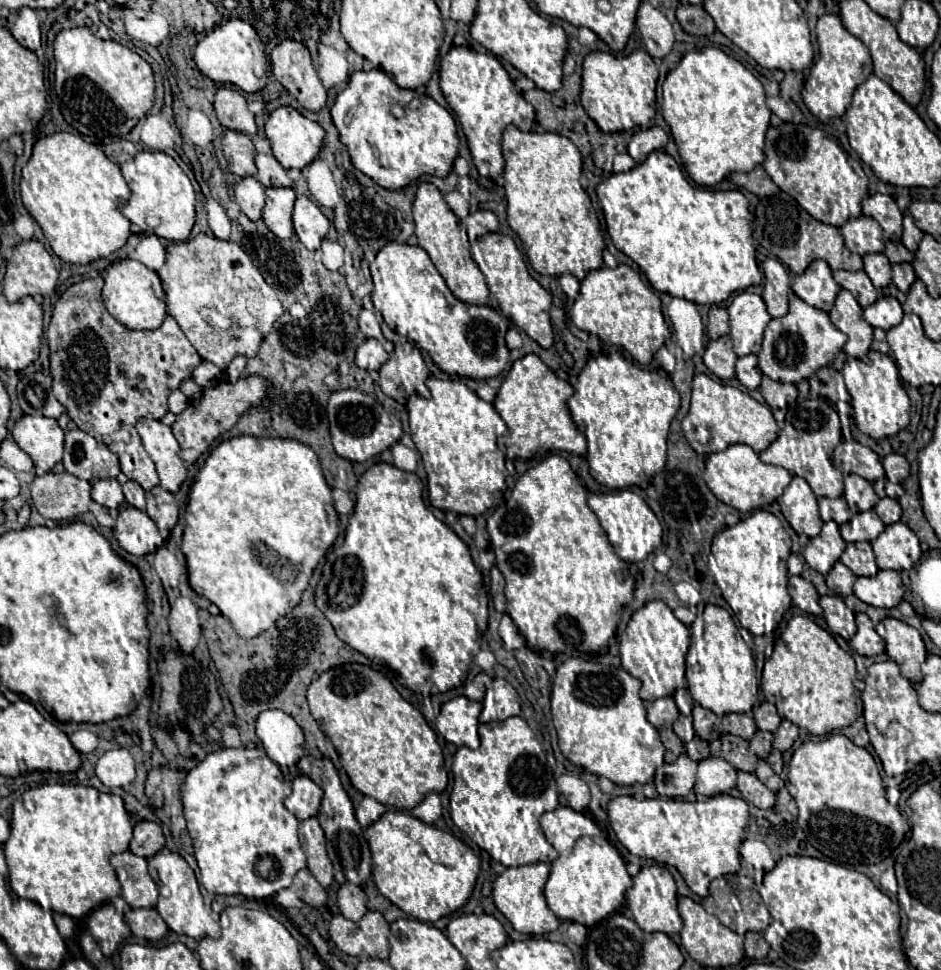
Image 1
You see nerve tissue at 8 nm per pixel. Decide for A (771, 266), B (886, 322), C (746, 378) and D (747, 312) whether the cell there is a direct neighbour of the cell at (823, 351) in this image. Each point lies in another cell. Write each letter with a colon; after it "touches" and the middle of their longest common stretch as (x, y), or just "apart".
A: touches (788, 308)
B: apart
C: touches (759, 365)
D: touches (762, 336)

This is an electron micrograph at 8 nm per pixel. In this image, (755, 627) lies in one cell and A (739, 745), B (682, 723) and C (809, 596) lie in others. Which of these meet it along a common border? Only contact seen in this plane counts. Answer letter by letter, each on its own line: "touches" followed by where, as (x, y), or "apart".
A: apart
B: apart
C: touches (788, 591)

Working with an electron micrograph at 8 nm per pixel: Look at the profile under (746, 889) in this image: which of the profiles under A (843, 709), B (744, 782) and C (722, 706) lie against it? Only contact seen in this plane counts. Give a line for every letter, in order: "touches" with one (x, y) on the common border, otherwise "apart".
A: apart
B: apart
C: apart

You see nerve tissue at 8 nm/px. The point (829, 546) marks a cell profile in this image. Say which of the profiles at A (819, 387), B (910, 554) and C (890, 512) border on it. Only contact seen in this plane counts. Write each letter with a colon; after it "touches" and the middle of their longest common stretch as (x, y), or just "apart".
A: apart
B: apart
C: apart

